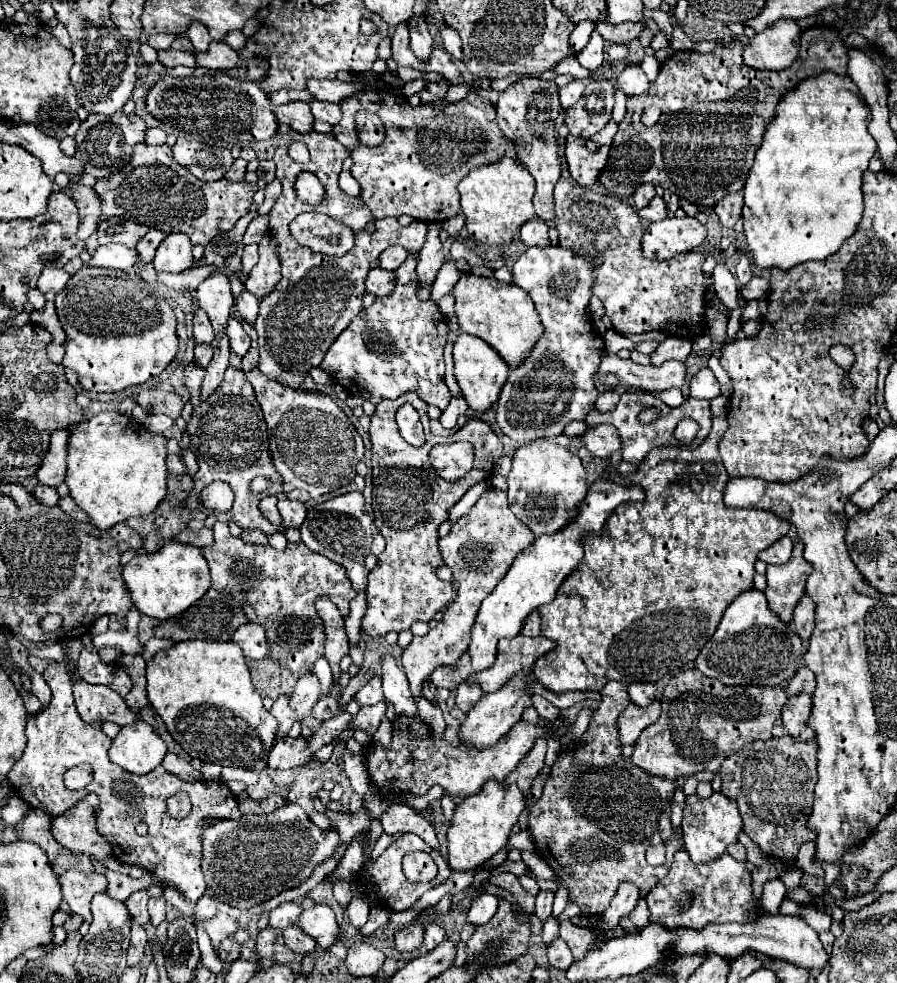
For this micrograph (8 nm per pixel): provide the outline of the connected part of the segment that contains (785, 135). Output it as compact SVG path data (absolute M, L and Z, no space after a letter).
M830 71L814 75L810 79L802 79L794 89L786 91L786 95L778 101L776 115L768 123L768 127L766 127L766 131L762 135L762 145L756 151L754 167L750 169L750 173L746 177L746 185L744 185L744 211L742 211L744 239L746 239L746 247L748 247L748 251L750 251L750 255L752 255L756 265L760 265L760 267L792 269L794 265L810 261L810 259L826 259L828 255L838 251L838 247L844 243L844 239L848 239L856 231L856 225L860 223L862 211L864 211L862 189L860 189L862 173L868 171L868 163L870 163L870 159L876 153L876 141L868 133L868 119L870 119L870 107L858 95L858 91L854 89L854 83L850 81L850 77L848 75L836 75L836 73L830 73Z

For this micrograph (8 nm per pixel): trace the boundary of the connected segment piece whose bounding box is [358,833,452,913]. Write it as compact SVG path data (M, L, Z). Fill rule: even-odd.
M404 833L404 835L400 835L396 841L390 843L390 847L388 847L380 857L374 859L374 857L370 855L368 861L364 863L362 877L358 877L358 885L362 887L364 893L372 893L372 891L374 891L376 901L380 901L380 905L384 905L384 907L388 907L390 911L396 911L396 913L406 911L406 909L412 909L412 907L416 905L416 901L418 901L428 889L434 887L434 883L410 883L410 881L406 879L406 875L402 873L402 857L404 857L404 853L408 853L408 851L428 851L428 853L432 855L432 859L434 859L436 865L438 865L436 885L444 883L444 881L450 877L450 873L452 873L450 867L448 867L448 863L446 863L446 859L440 855L440 851L438 851L438 849L432 849L422 837L418 837L418 835L414 835L414 833Z

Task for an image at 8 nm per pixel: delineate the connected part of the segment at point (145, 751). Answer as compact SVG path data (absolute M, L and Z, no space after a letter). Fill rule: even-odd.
M146 721L122 727L108 751L110 759L130 773L150 773L162 763L164 753L164 741Z

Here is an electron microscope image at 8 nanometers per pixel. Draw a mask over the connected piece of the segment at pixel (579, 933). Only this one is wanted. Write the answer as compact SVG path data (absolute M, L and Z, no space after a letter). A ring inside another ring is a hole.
M560 921L560 937L568 943L576 961L582 961L592 947L602 945L608 939L624 937L624 935L628 935L628 931L622 929L620 925L612 931L598 931L598 929L590 929L590 927L578 927L570 921Z

